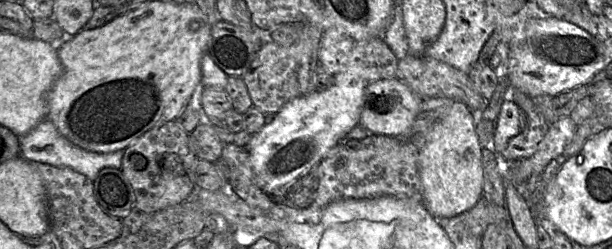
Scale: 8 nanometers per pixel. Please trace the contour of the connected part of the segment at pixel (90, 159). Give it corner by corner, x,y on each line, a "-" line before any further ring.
48,119
42,120
20,139
20,156
26,160
56,167
68,167
85,175
92,181
103,168
115,168
120,170
123,151
124,150
111,153
96,153
82,149
63,137
56,126

